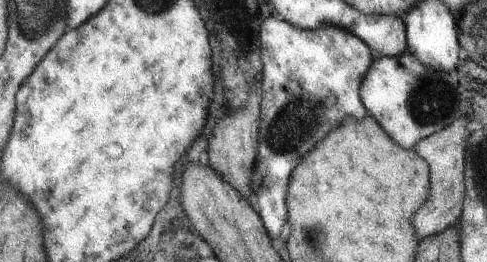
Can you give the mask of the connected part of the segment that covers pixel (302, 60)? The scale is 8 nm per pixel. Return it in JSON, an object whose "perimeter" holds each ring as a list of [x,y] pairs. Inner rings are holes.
{"perimeter":[[[272,16],[263,22],[259,40],[263,92],[257,160],[250,175],[250,188],[264,231],[269,238],[276,239],[286,223],[285,199],[293,166],[343,116],[367,116],[358,89],[375,55],[347,30],[333,26],[304,30]]]}

